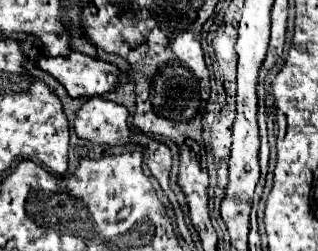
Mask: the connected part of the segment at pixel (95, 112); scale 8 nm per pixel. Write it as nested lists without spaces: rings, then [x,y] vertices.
[[[90,98],[78,110],[74,128],[80,138],[110,146],[134,143],[138,138],[137,133],[128,126],[126,106],[104,98]]]

